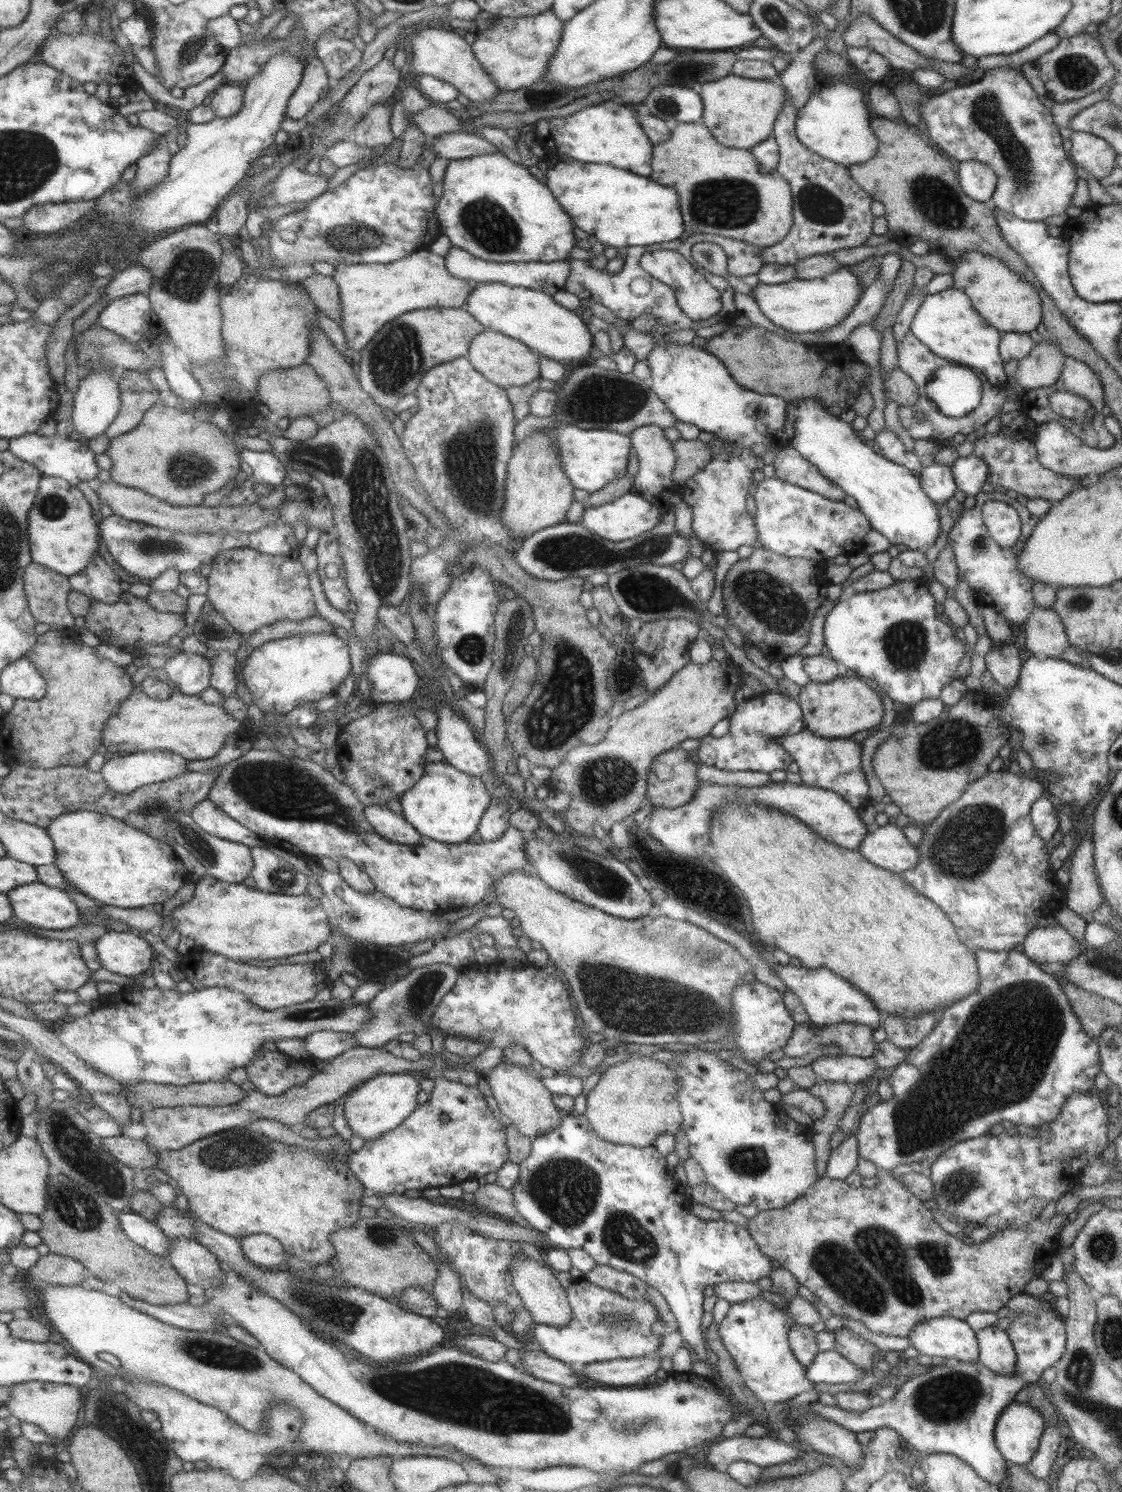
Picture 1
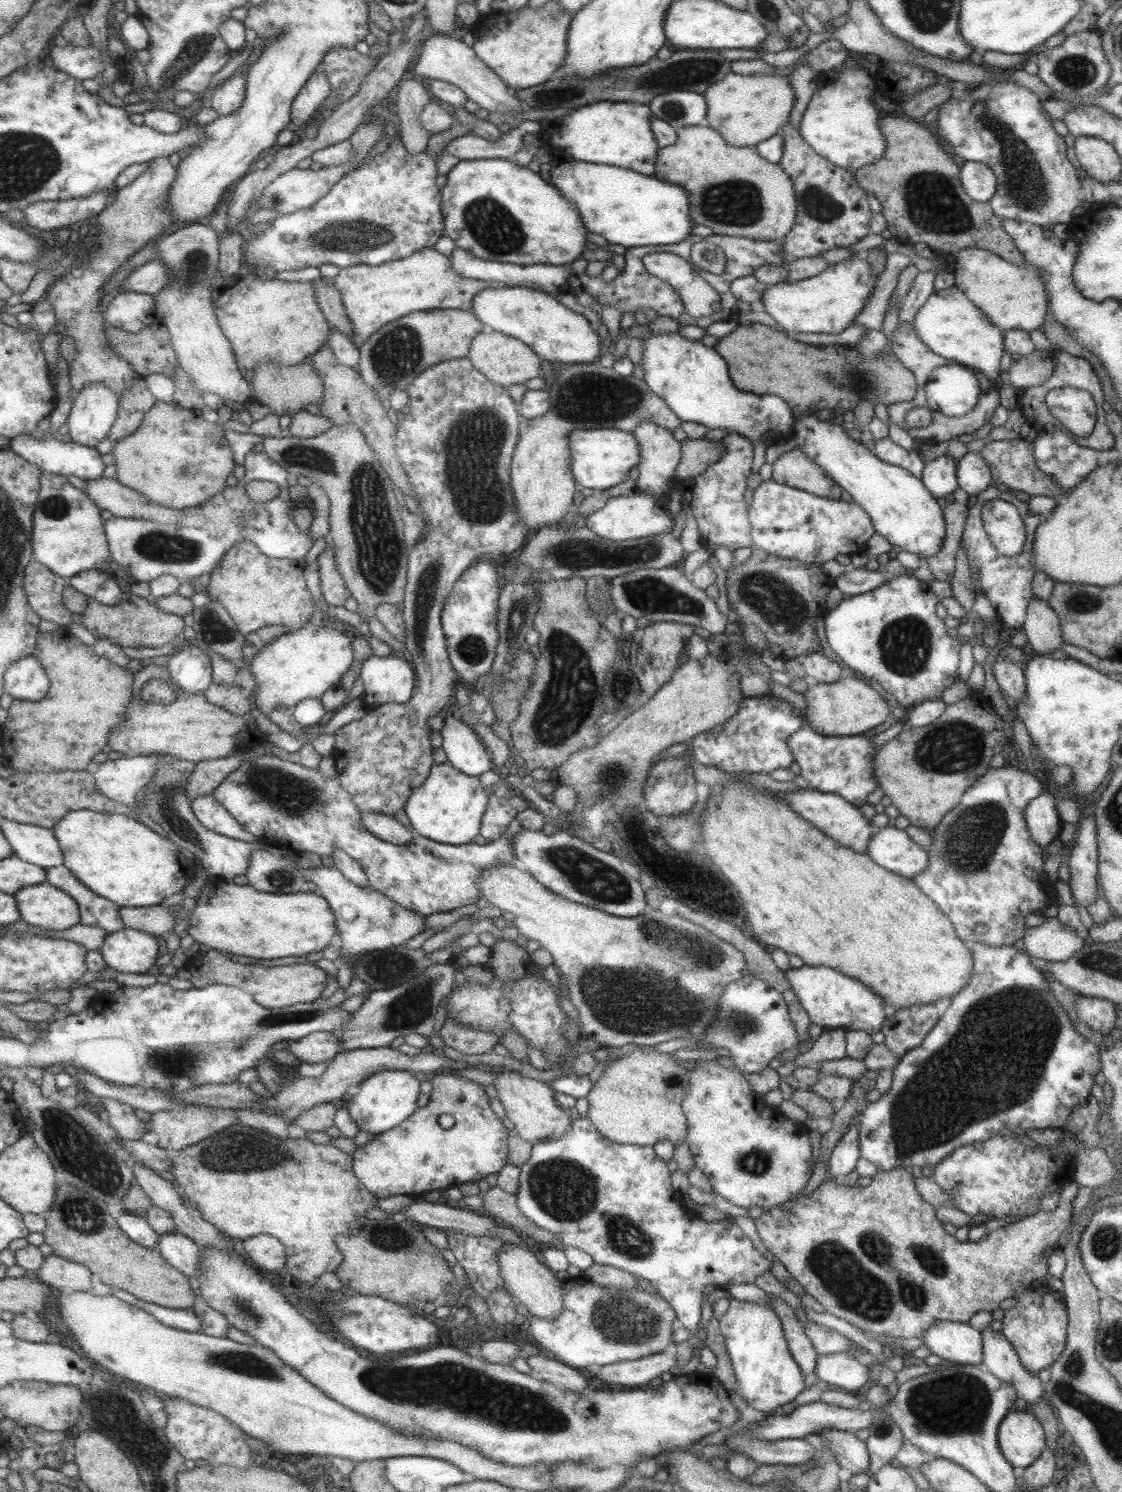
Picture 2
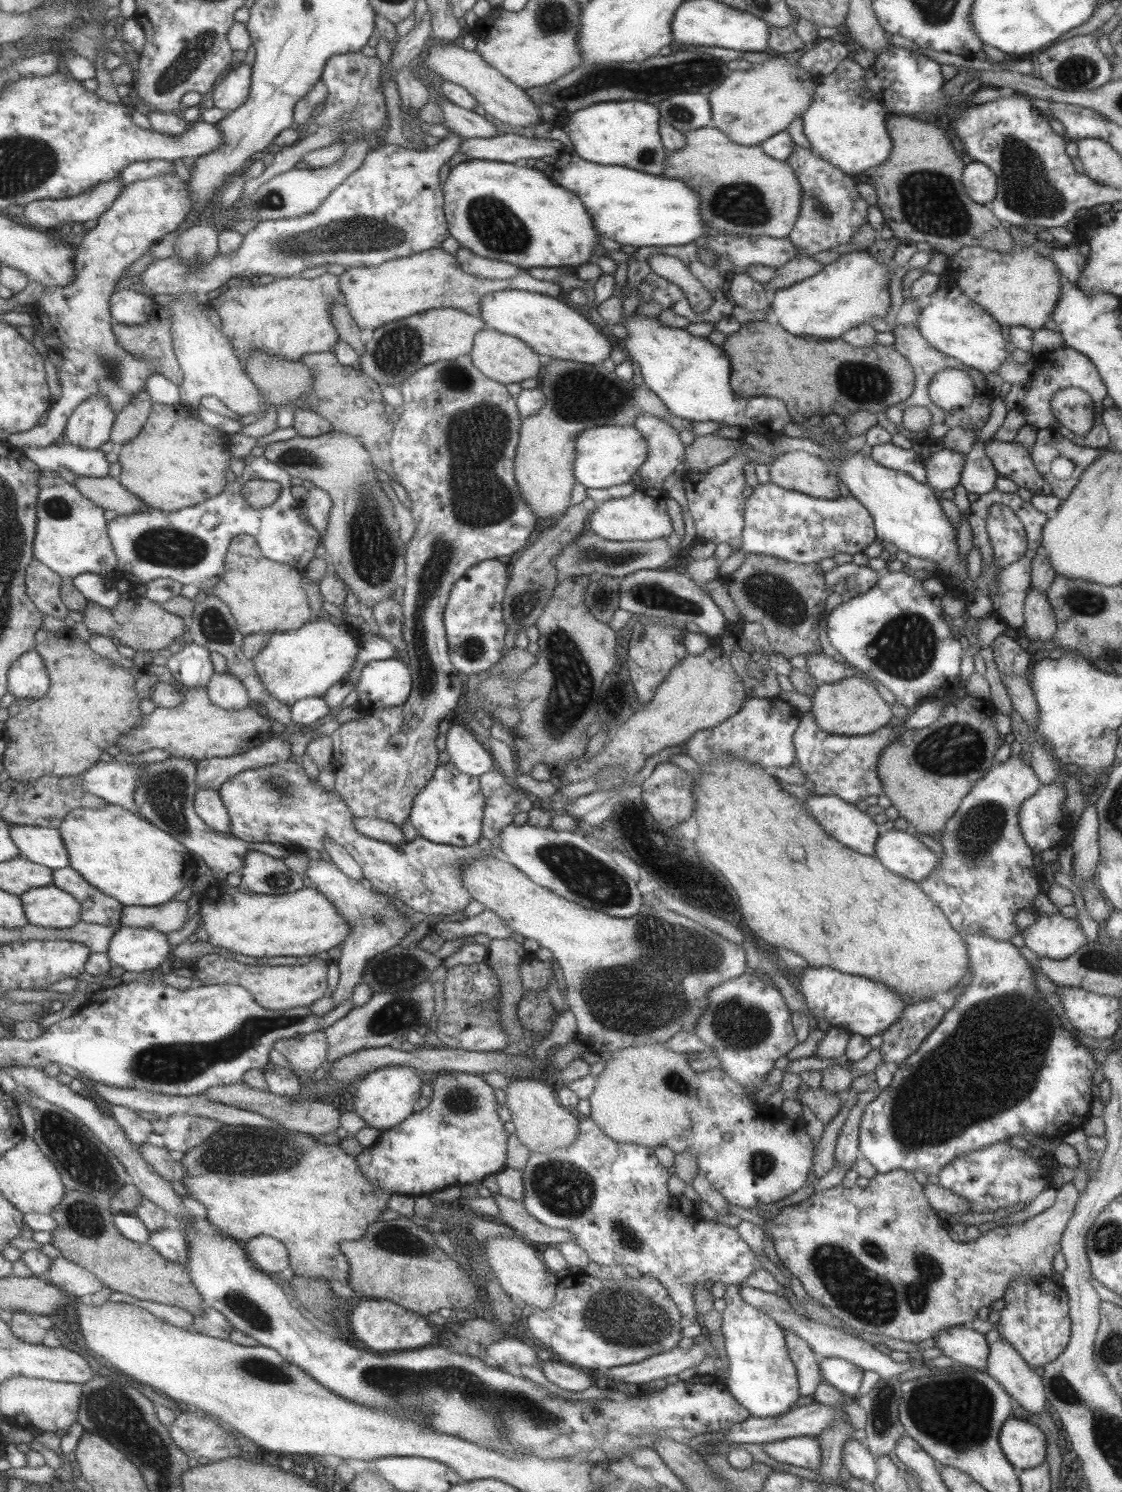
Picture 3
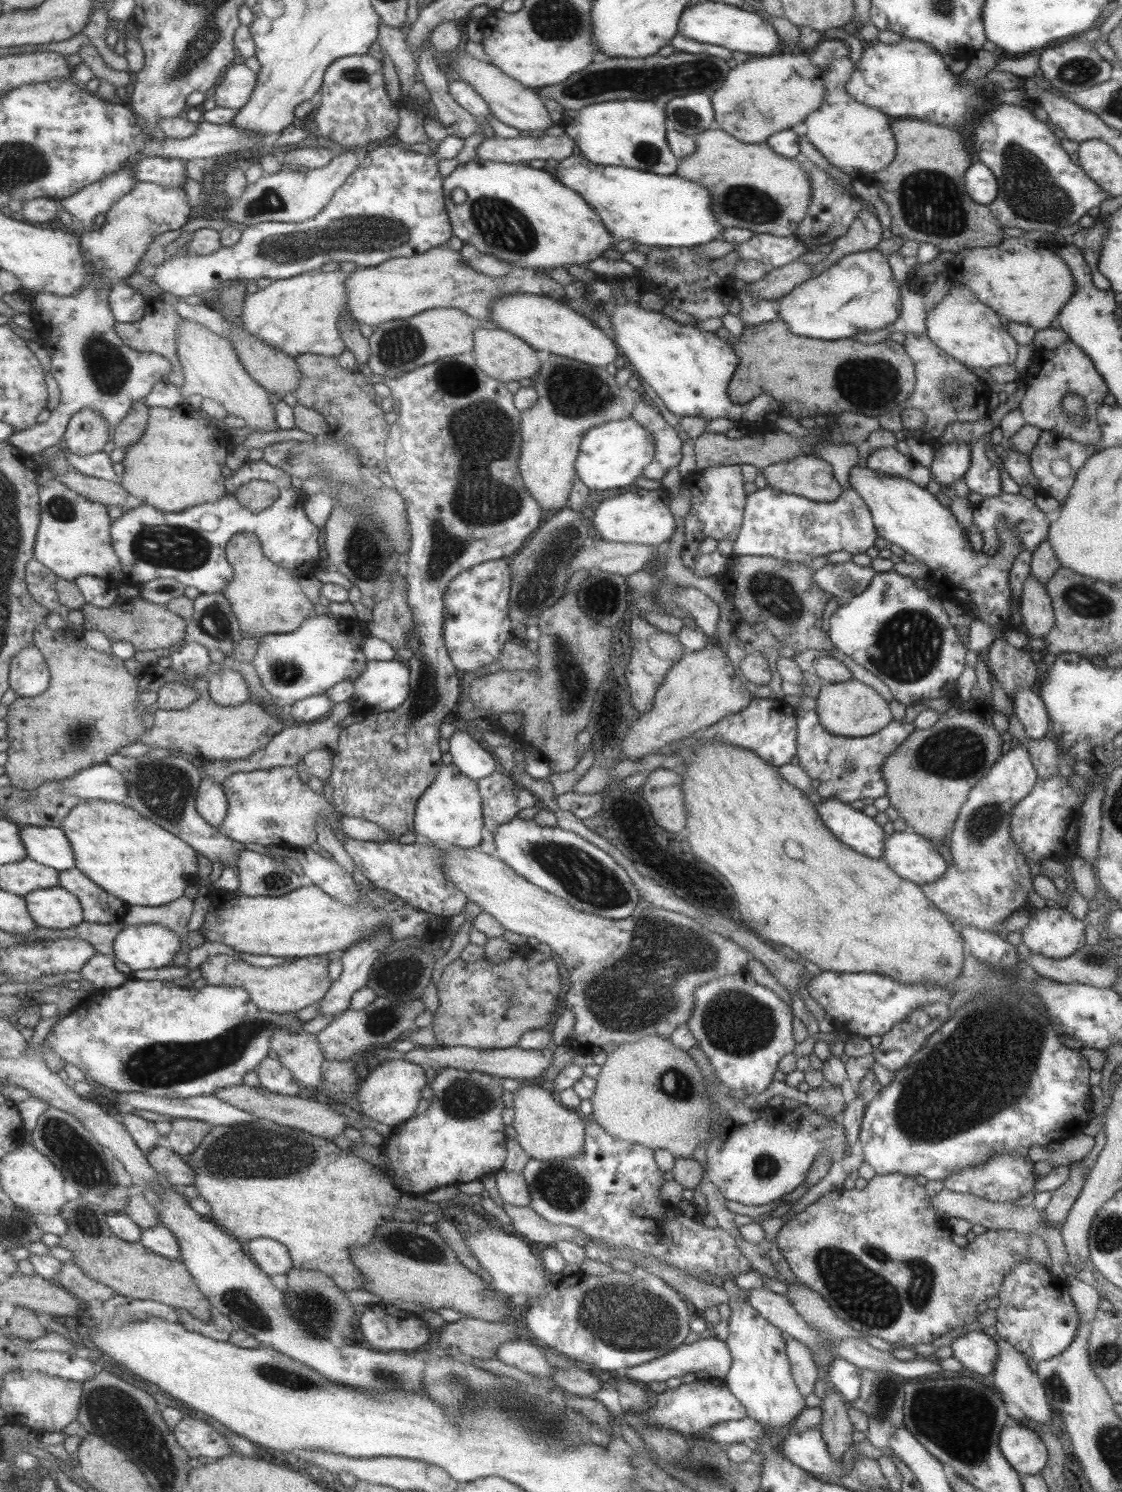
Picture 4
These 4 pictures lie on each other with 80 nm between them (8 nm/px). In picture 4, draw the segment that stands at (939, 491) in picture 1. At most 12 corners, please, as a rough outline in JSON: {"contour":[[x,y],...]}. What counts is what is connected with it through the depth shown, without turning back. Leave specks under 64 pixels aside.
{"contour":[[945,443],[928,469],[933,481],[948,485],[964,476],[967,443]]}

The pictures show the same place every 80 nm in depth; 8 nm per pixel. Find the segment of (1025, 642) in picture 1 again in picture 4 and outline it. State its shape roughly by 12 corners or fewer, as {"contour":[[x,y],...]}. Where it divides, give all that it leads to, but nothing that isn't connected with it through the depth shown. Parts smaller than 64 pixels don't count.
{"contour":[[1030,574],[1018,612],[1028,638],[1043,638],[1054,612],[1043,584]]}

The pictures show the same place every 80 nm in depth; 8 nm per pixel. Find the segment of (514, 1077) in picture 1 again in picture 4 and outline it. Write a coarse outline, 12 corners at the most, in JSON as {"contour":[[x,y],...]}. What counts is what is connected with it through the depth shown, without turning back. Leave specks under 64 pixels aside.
{"contour":[[523,1081],[511,1125],[530,1158],[580,1153],[584,1117]]}

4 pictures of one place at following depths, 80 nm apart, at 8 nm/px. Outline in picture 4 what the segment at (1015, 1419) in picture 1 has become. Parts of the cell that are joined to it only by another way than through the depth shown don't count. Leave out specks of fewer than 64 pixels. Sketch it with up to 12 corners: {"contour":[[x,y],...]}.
{"contour":[[1016,1421],[999,1433],[1002,1456],[1019,1474],[1037,1474],[1048,1454]]}

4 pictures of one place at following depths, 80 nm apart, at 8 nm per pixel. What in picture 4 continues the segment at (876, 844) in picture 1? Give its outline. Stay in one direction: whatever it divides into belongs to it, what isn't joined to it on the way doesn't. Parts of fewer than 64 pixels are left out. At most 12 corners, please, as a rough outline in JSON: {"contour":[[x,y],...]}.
{"contour":[[910,829],[885,839],[882,859],[919,886],[947,868],[933,840]]}

